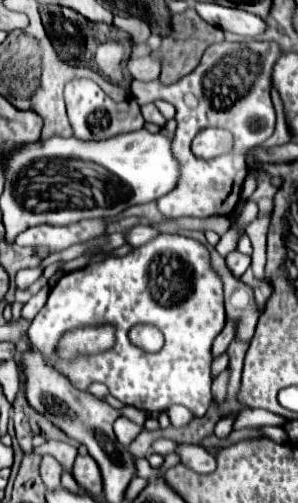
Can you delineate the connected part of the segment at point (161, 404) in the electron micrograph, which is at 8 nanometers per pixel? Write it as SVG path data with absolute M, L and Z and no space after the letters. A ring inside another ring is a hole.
M158 235L156 239L134 249L126 257L112 257L108 261L86 265L80 271L66 273L52 287L46 305L34 317L28 329L28 339L44 355L52 357L58 345L58 337L62 333L80 325L100 325L100 323L112 323L116 327L116 345L110 351L98 355L80 355L72 361L56 363L56 367L64 371L78 389L88 389L92 383L98 381L104 383L110 389L110 395L114 395L118 401L142 411L164 411L170 405L184 405L186 409L192 411L194 417L202 417L208 411L212 403L210 347L216 335L226 325L226 313L224 313L220 277L216 275L210 263L210 251L202 243L180 235ZM138 323L150 323L162 331L166 343L158 353L148 353L136 347L128 339L128 331Z

